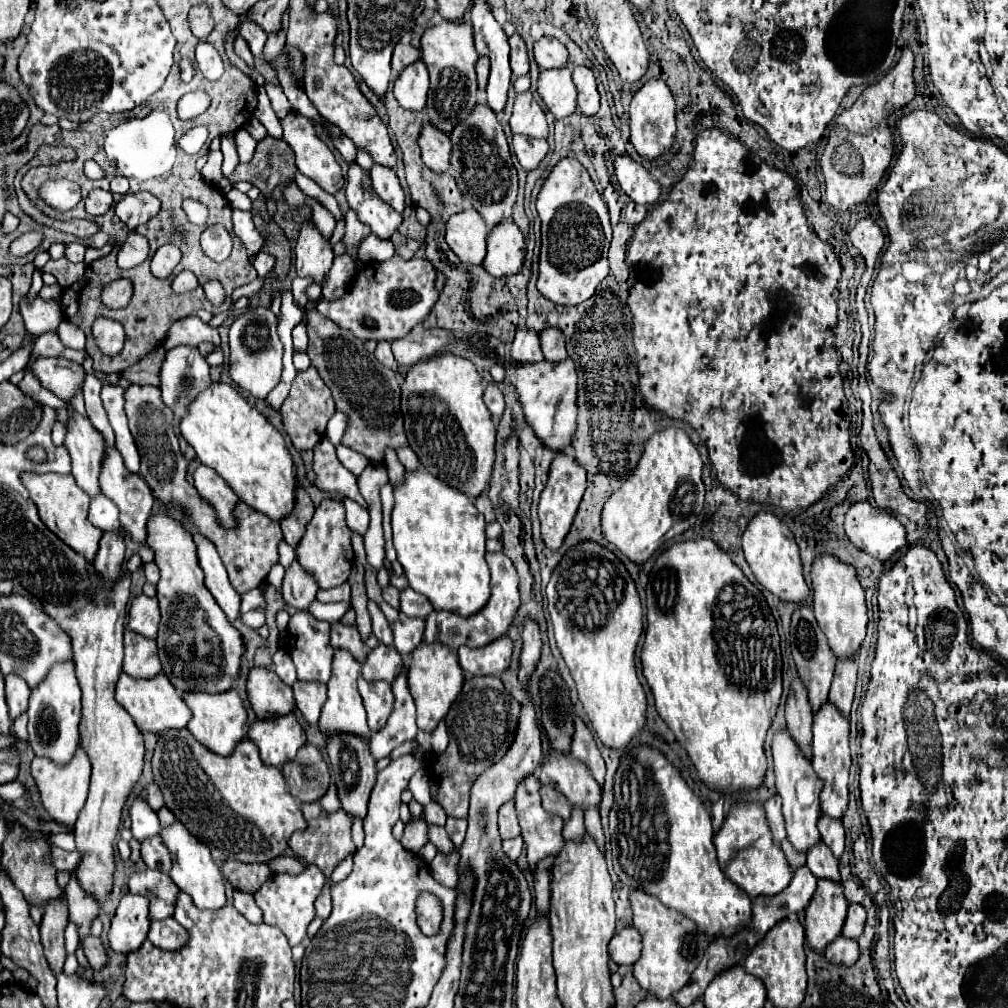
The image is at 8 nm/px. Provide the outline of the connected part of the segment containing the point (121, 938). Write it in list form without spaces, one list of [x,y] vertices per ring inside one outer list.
[[[125,895],[111,919],[107,933],[109,947],[117,953],[131,953],[147,939],[149,931],[149,903],[141,895]]]

